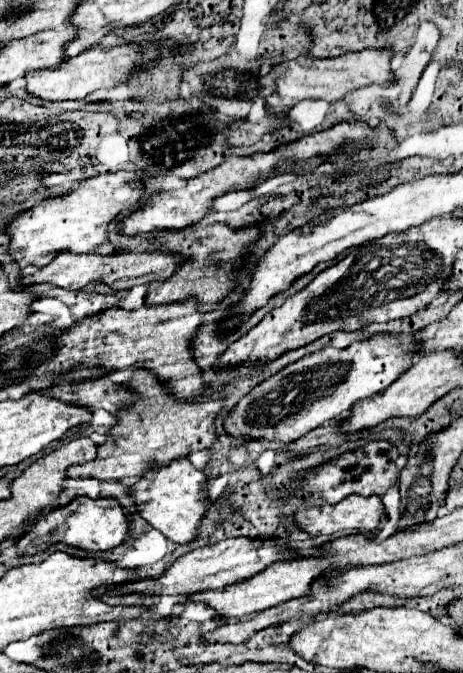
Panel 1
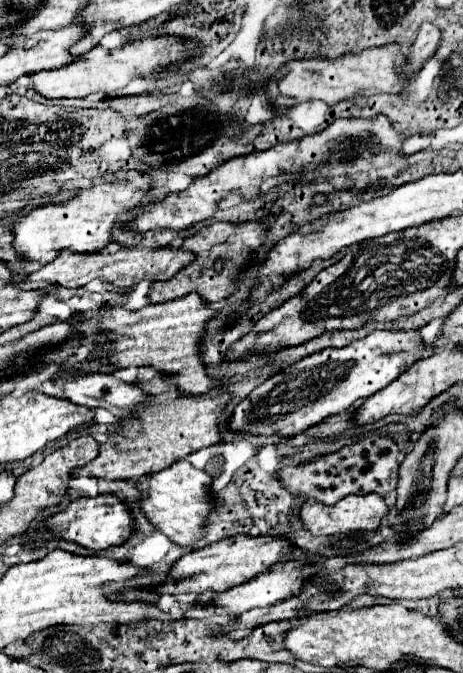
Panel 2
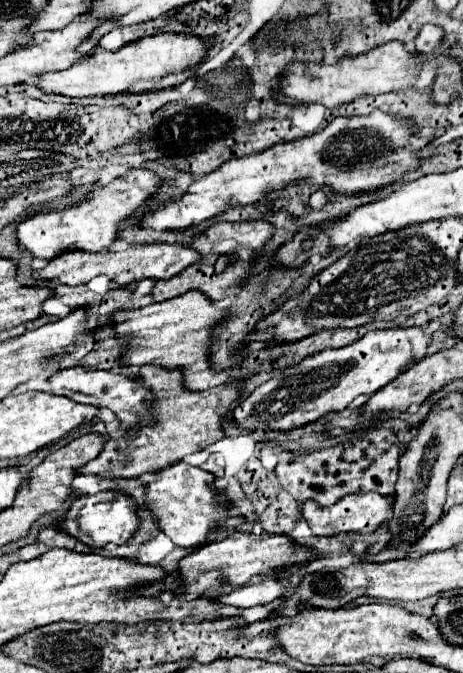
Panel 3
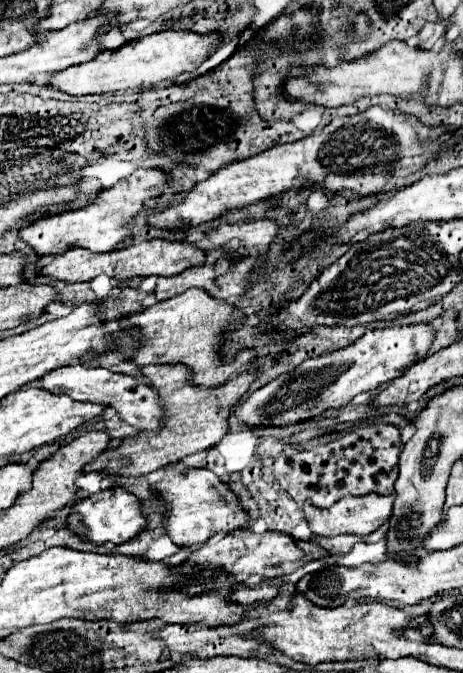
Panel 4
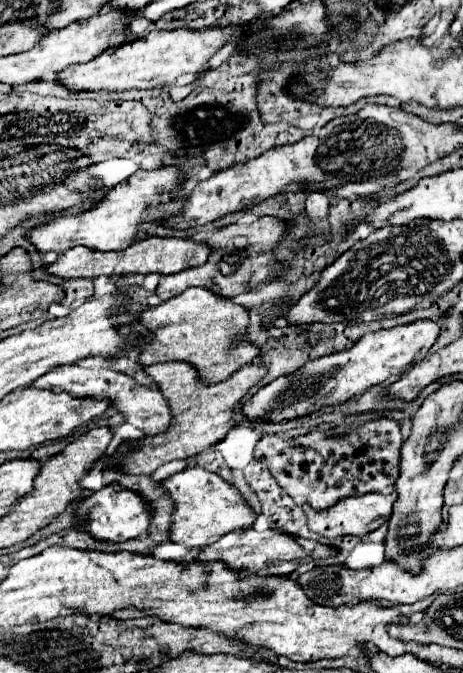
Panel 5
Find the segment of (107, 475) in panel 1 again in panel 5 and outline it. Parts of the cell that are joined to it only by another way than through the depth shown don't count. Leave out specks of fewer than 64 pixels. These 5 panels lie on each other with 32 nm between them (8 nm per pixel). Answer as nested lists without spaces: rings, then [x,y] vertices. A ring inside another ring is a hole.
[[[166,362],[166,364],[148,366],[144,370],[146,370],[146,374],[150,374],[154,378],[154,382],[158,382],[164,398],[172,406],[174,424],[166,434],[160,434],[154,438],[144,436],[140,440],[140,444],[130,442],[130,444],[118,446],[118,450],[116,450],[118,460],[124,466],[124,470],[130,474],[152,474],[156,468],[160,468],[162,464],[166,464],[170,460],[176,460],[176,458],[186,460],[190,456],[196,456],[196,454],[212,448],[234,426],[234,418],[232,418],[234,408],[240,404],[240,400],[246,396],[246,392],[254,384],[258,384],[268,372],[268,368],[264,364],[254,362],[254,364],[248,364],[248,366],[236,370],[224,382],[208,384],[200,378],[198,370],[188,362]]]

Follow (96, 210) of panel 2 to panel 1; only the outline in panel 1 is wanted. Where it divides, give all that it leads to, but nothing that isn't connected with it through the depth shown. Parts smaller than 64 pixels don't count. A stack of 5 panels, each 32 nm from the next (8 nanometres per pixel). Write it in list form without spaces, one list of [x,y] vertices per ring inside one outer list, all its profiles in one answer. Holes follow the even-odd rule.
[[[116,172],[116,174],[100,174],[90,178],[84,186],[72,188],[64,198],[50,198],[28,212],[20,214],[10,226],[10,252],[20,264],[20,268],[28,264],[46,266],[60,252],[94,252],[100,244],[108,240],[108,224],[124,210],[138,204],[146,190],[144,180],[136,178],[136,172]]]

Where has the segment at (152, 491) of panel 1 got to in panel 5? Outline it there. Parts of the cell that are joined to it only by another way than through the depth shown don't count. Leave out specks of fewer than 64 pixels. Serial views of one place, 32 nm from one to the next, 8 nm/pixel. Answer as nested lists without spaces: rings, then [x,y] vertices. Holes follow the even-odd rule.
[[[204,468],[182,470],[170,476],[168,480],[164,480],[164,486],[176,504],[172,516],[172,528],[170,528],[170,538],[176,544],[188,548],[204,548],[210,540],[224,536],[226,532],[252,528],[252,524],[258,518],[254,508],[242,498],[238,488],[234,488],[232,484],[224,482],[218,474],[208,472]]]

